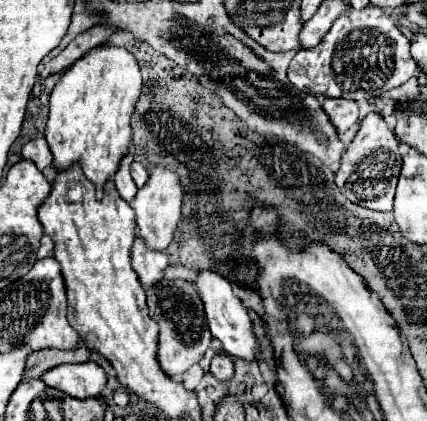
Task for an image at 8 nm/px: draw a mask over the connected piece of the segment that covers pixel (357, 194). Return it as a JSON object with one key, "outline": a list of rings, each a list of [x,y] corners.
{"outline":[[[370,113],[362,121],[354,141],[348,145],[334,181],[338,189],[352,203],[358,203],[376,211],[390,211],[400,167],[402,167],[402,157],[398,153],[398,139],[394,131],[386,125],[380,113]]]}

